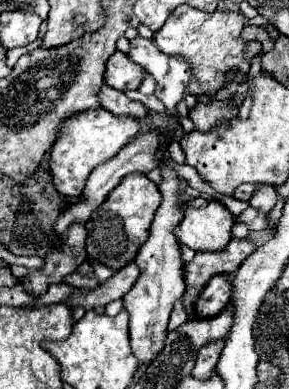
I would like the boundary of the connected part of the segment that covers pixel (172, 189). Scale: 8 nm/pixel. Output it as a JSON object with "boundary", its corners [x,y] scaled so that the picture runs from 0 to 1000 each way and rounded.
{"boundary":[[[554,427],[561,437],[561,473],[547,478],[561,494],[561,524],[540,540],[540,555],[526,566],[519,581],[519,607],[505,617],[505,627],[484,638],[478,658],[471,658],[471,679],[484,689],[484,710],[464,725],[464,735],[450,740],[450,751],[436,751],[436,761],[422,761],[429,771],[429,797],[443,797],[450,807],[450,889],[457,905],[478,925],[478,941],[505,941],[533,925],[533,915],[547,915],[547,905],[561,905],[561,874],[574,874],[574,853],[581,853],[581,812],[602,792],[602,781],[630,766],[637,756],[637,715],[630,715],[630,663],[616,648],[616,617],[595,602],[595,586],[616,581],[616,571],[630,566],[630,535],[623,535],[623,458],[602,437]]]}

